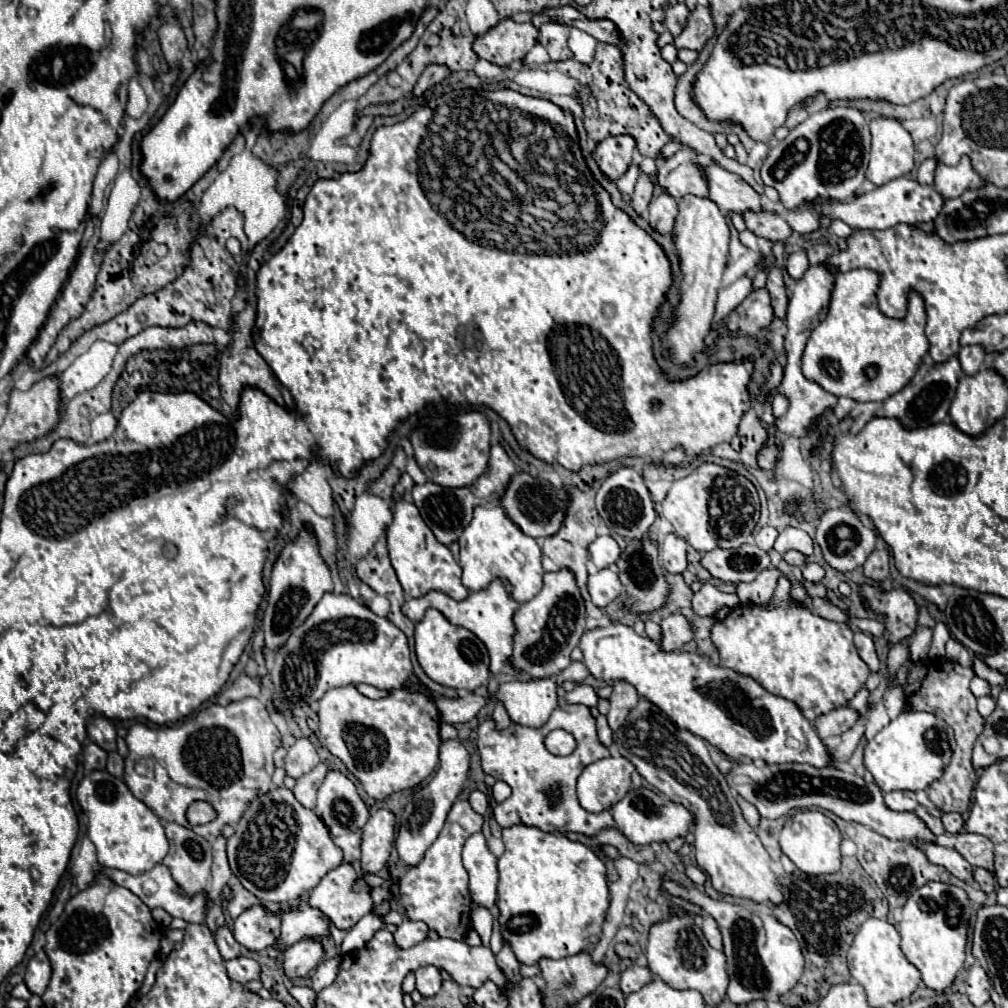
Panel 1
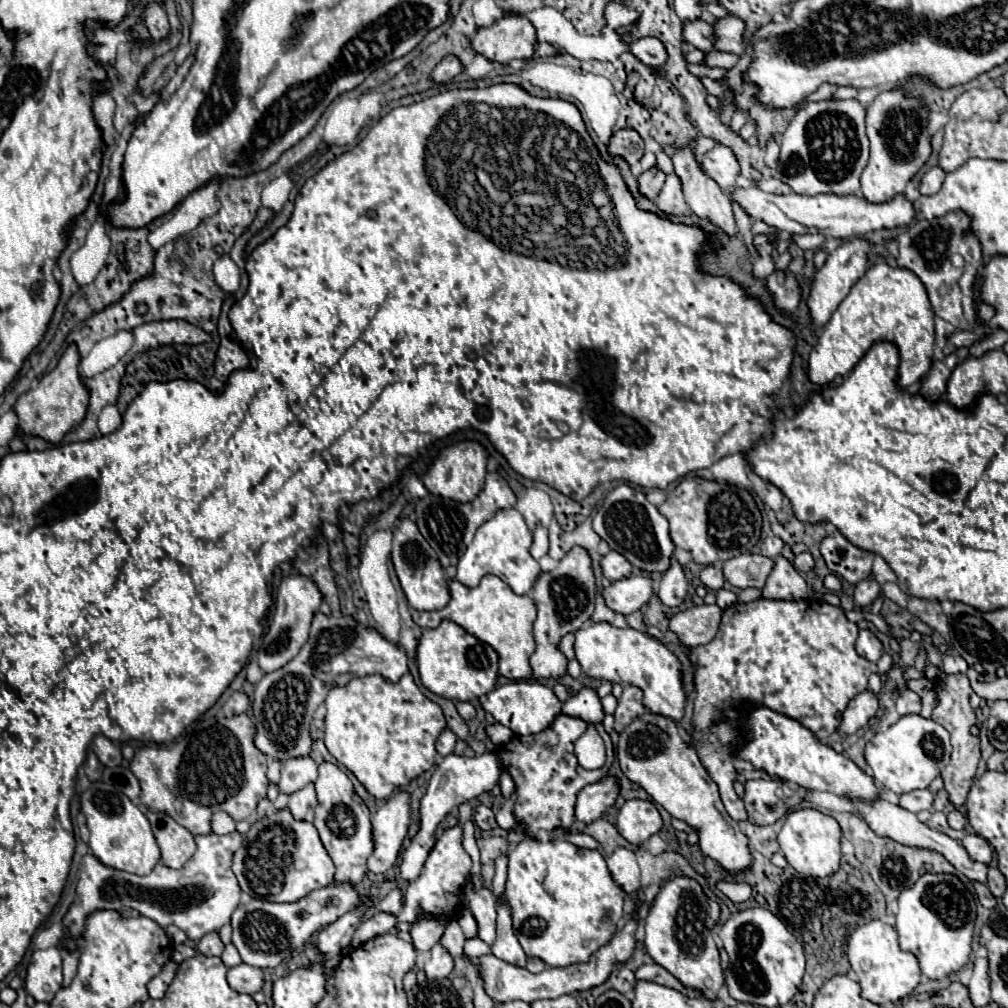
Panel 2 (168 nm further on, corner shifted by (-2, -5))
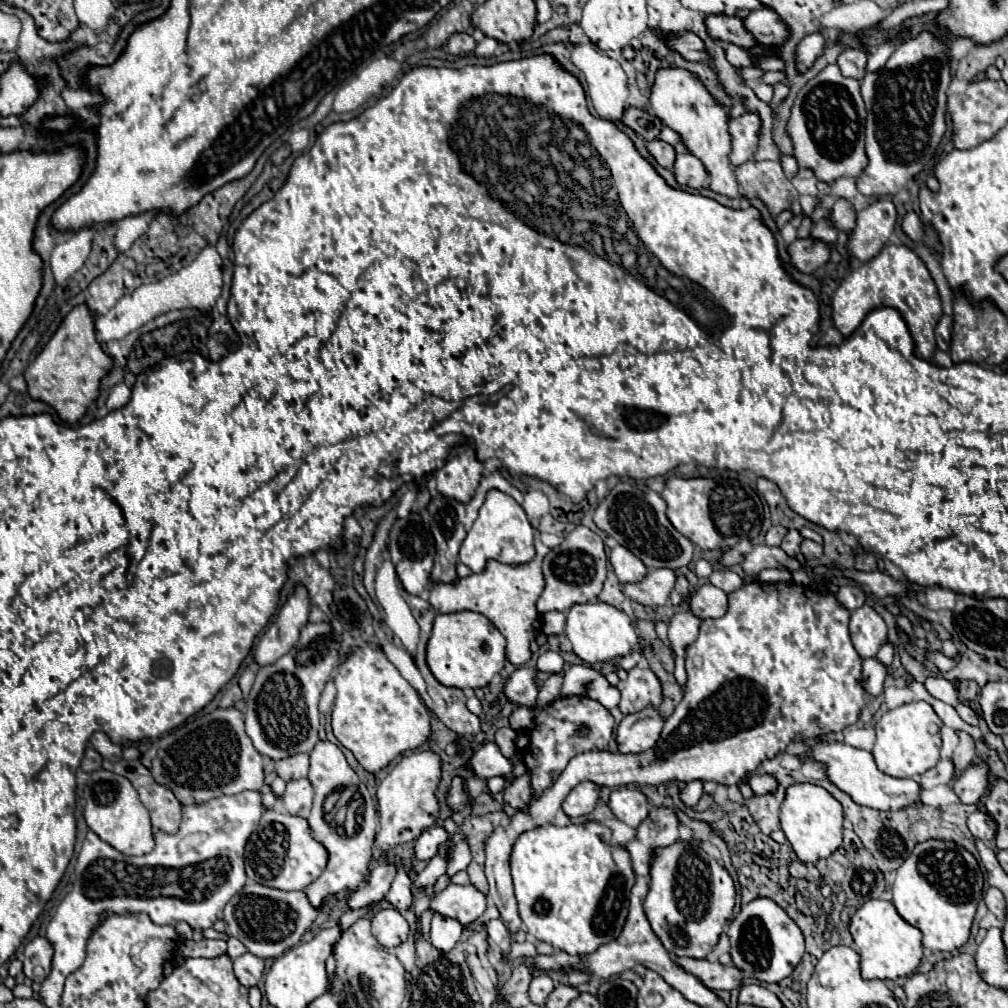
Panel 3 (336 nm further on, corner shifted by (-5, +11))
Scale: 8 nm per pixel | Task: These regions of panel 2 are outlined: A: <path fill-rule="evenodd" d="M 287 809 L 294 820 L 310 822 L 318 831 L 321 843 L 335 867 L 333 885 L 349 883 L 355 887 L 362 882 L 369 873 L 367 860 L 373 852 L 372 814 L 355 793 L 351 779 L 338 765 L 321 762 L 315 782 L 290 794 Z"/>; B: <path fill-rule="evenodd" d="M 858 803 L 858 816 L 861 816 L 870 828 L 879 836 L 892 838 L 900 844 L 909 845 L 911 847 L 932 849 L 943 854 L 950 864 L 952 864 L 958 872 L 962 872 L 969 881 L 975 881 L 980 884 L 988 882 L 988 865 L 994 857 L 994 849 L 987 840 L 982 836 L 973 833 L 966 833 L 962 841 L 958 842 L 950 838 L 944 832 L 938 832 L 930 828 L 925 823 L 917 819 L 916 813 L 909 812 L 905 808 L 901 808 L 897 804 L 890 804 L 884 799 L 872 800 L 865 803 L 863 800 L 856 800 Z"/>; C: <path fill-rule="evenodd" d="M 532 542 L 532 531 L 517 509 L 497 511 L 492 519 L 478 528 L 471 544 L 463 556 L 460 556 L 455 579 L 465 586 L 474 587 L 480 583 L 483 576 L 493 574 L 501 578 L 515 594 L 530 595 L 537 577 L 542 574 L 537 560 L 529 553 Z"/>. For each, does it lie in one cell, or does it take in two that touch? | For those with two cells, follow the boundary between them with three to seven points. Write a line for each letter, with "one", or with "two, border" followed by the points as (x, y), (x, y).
A: two, border (314, 783), (316, 804), (312, 822)
B: two, border (959, 842), (973, 859), (986, 864)
C: one

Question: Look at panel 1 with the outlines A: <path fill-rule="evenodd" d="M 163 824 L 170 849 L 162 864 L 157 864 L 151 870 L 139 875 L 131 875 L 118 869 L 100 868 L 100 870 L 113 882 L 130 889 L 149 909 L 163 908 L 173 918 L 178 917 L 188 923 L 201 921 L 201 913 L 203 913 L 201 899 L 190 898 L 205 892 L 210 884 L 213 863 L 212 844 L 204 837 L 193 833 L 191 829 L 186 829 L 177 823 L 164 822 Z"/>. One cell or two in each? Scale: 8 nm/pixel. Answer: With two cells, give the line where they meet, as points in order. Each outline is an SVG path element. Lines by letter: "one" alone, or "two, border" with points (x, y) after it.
A: two, border (162, 864), (168, 869), (176, 884), (189, 898)

